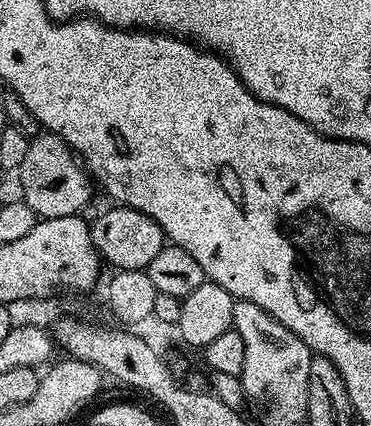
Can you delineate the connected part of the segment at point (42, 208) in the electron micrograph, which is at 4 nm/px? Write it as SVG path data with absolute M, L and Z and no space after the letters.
M40 132L26 148L26 160L22 160L18 171L20 186L24 189L22 201L34 208L37 219L57 218L80 214L84 206L93 201L94 182L82 165L72 147L51 132Z

